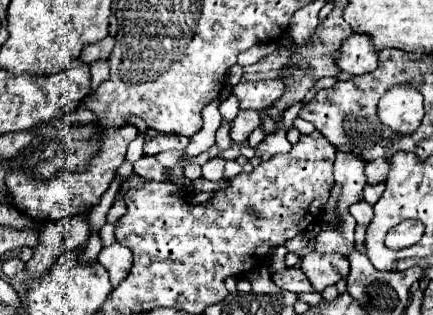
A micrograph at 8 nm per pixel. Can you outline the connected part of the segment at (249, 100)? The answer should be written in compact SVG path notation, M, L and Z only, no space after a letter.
M275 78L275 80L259 80L259 82L247 82L241 80L233 92L237 94L241 108L251 108L251 110L259 110L265 108L269 104L273 104L275 100L279 100L285 92L285 80L283 78Z

